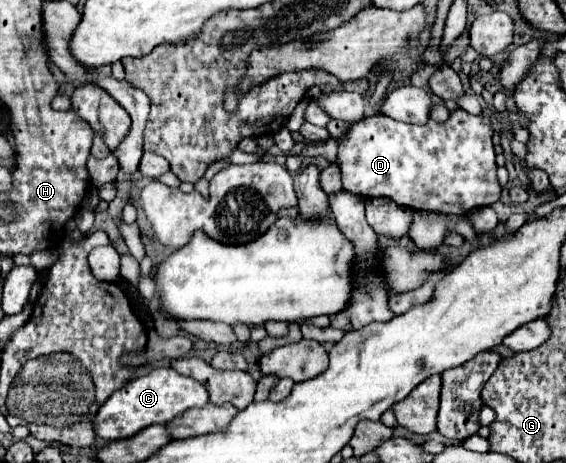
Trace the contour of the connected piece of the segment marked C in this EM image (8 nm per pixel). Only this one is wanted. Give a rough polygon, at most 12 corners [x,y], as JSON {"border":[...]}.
{"border":[[171,367],[131,379],[97,411],[105,441],[209,401]]}

